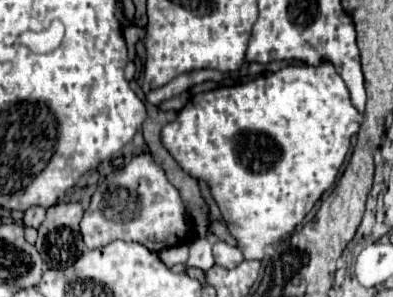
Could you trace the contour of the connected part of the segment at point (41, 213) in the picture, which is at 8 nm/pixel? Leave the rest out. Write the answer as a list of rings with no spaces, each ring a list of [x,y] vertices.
[[[31,207],[31,209],[25,211],[23,221],[29,227],[39,227],[43,223],[43,217],[45,217],[45,209],[43,207]]]

